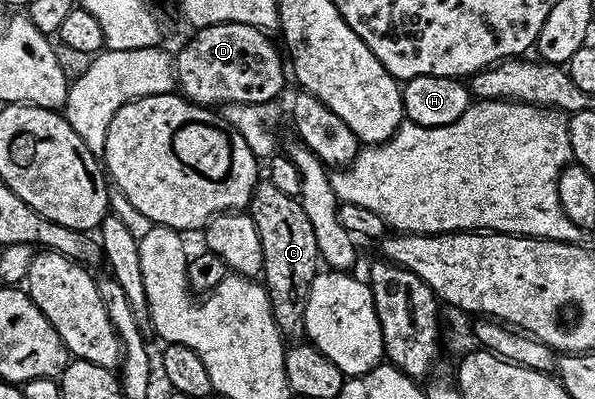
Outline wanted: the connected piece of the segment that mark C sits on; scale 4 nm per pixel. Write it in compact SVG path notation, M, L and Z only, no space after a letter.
M269 181L255 184L251 195L249 213L257 225L261 237L263 254L263 274L261 282L267 289L270 311L286 340L297 341L305 334L305 308L309 301L309 289L321 270L321 260L317 249L317 237L313 237L313 225L305 217L305 209L294 195L281 193L277 185Z

